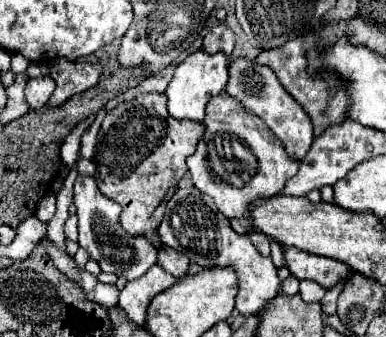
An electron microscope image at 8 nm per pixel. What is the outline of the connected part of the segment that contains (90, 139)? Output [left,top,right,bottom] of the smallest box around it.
[80,109,106,159]

